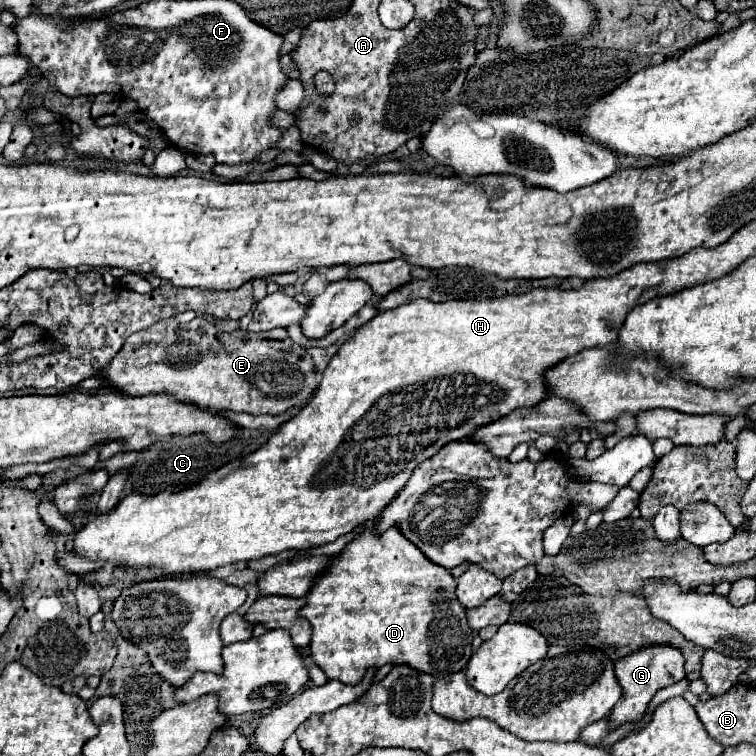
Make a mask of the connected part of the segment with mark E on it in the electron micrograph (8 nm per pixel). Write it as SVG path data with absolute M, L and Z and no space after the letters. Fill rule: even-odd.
M200 316L186 324L170 318L160 320L132 334L108 366L94 376L130 396L168 394L200 408L248 412L254 416L282 414L318 388L312 356L290 340L286 328L270 332L234 330L228 334Z

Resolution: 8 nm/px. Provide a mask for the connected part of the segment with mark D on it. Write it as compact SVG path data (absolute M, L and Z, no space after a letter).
M362 526L342 552L330 558L326 570L312 582L306 604L300 608L300 616L312 626L310 656L324 670L330 680L344 684L356 684L364 678L364 672L372 666L384 664L408 664L434 678L464 670L472 656L472 630L466 622L466 612L454 596L454 576L430 562L418 546L402 536L398 526L380 534L374 526Z

